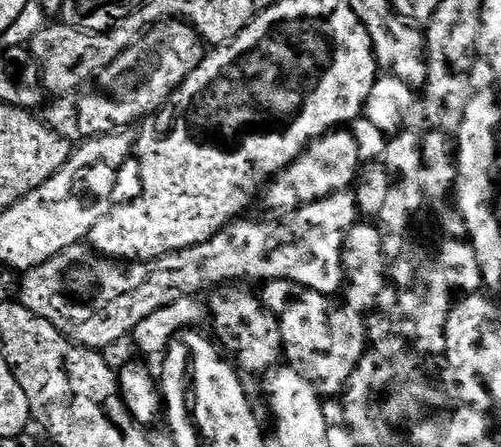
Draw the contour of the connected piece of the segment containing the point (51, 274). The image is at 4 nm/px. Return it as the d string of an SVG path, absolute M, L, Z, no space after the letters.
M338 190L335 194L327 195L326 198L306 202L293 210L270 217L274 218L262 218L259 222L254 218L248 219L247 222L235 220L229 226L225 226L219 234L213 234L206 242L177 250L162 258L131 264L123 264L117 259L101 255L93 246L84 242L70 245L56 252L56 256L44 260L44 264L27 270L21 275L20 301L22 305L31 308L50 305L50 310L41 311L44 320L51 322L71 342L102 352L107 349L105 346L120 341L125 334L127 337L134 326L154 310L174 304L181 295L201 295L201 290L209 291L213 287L223 285L227 280L284 278L304 288L312 288L321 294L337 295L344 286L342 241L346 231L360 218L353 193L350 190Z

